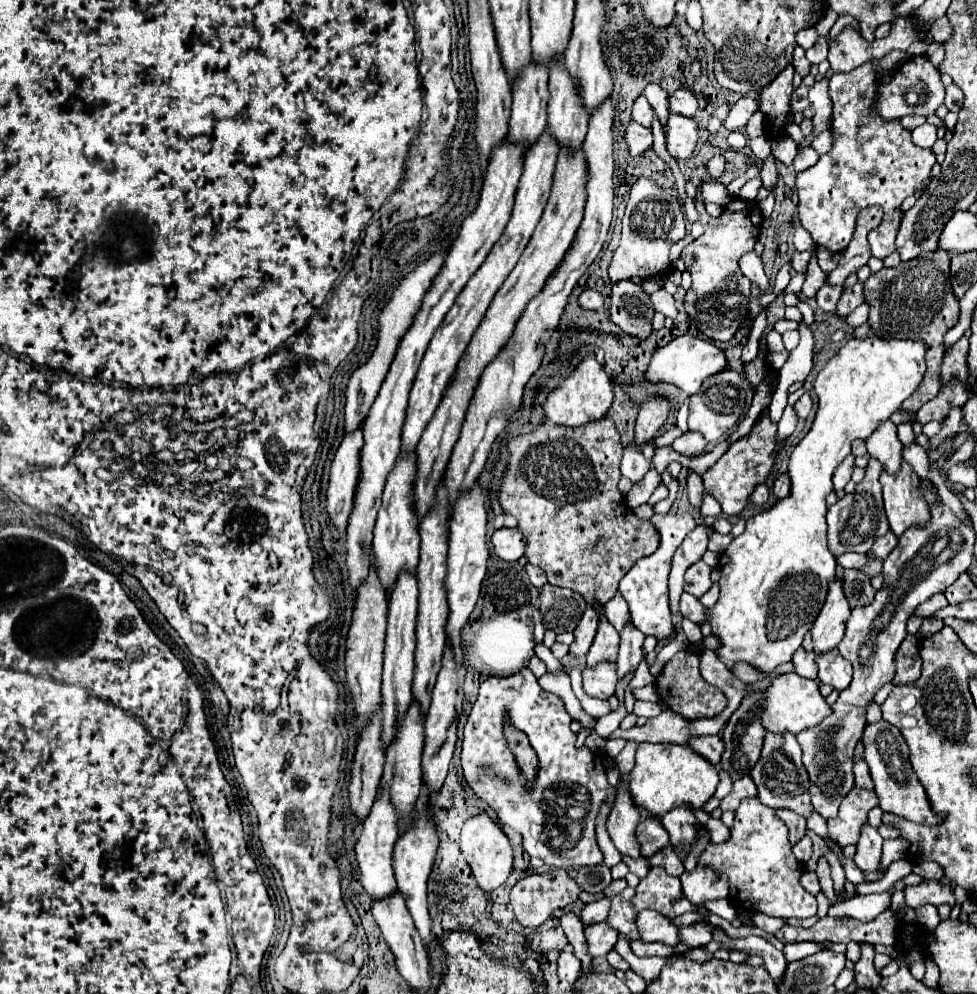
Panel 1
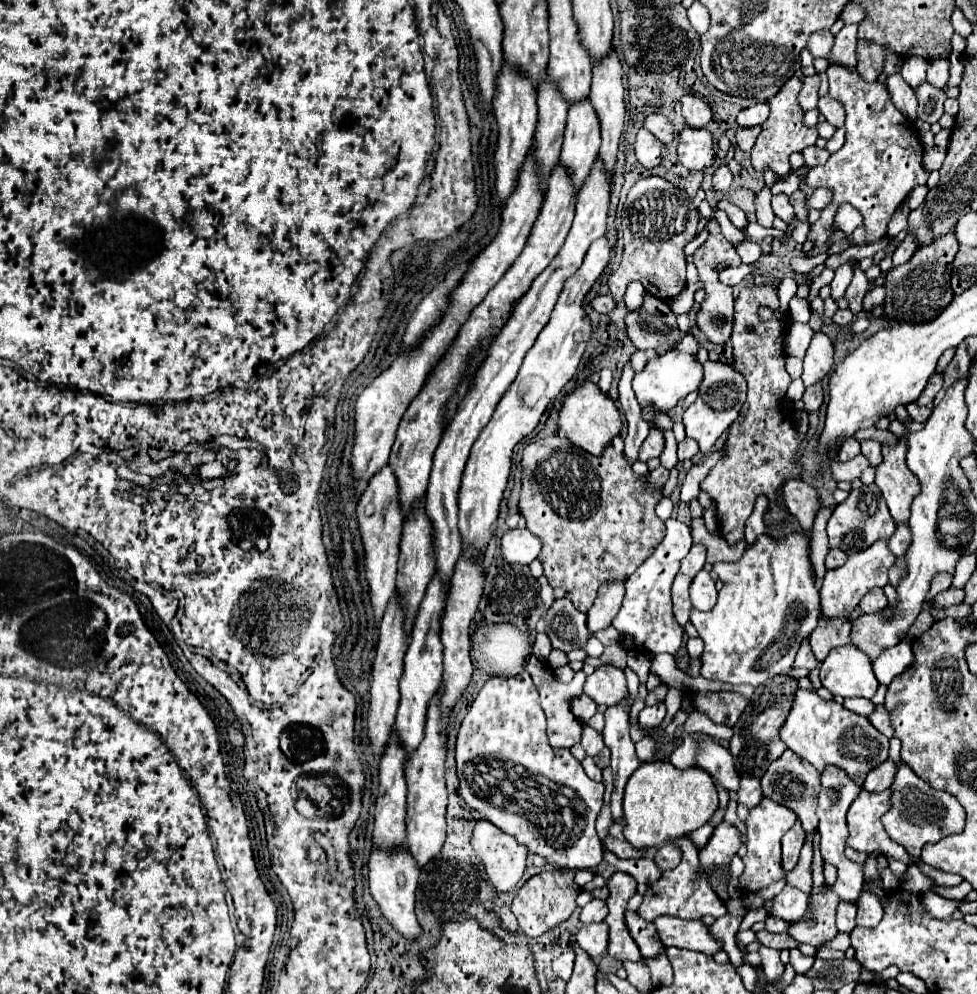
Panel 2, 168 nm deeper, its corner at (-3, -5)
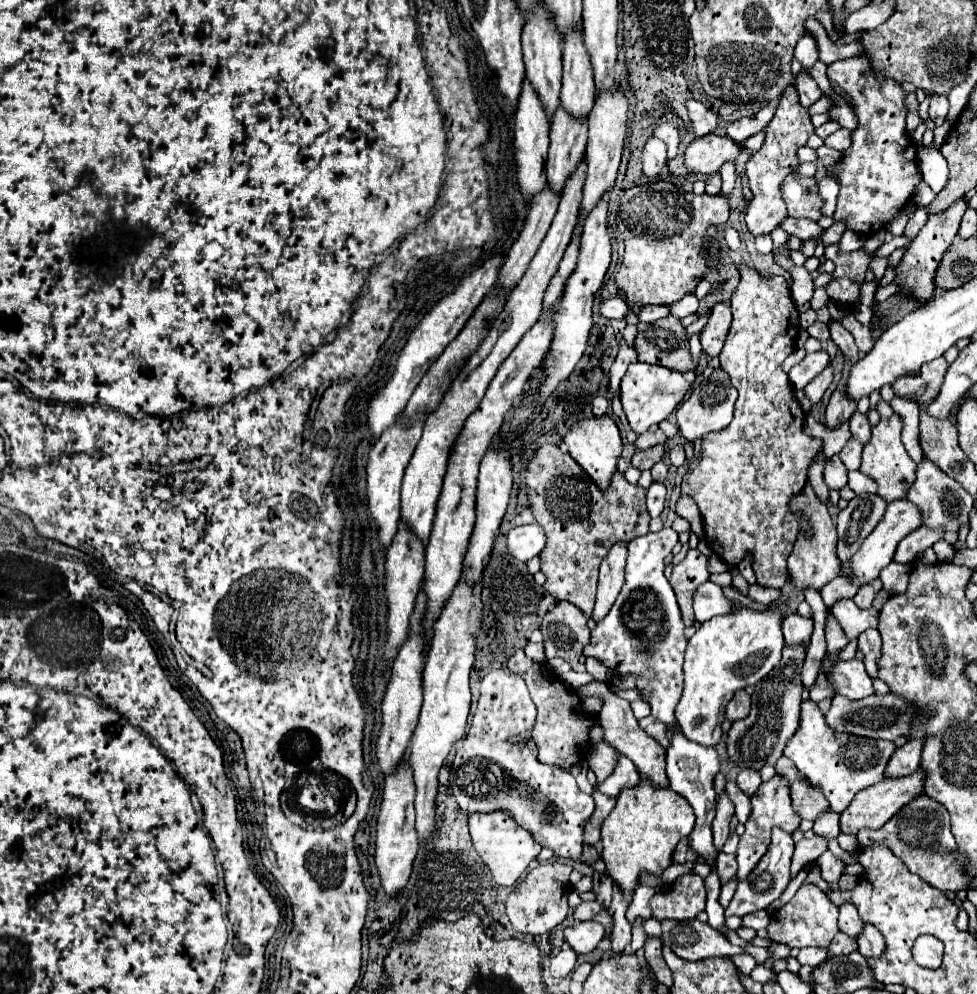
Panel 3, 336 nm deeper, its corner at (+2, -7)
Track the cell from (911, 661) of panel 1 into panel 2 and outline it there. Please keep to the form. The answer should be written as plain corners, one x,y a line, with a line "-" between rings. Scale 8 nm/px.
907,640
885,650
879,658
873,660
873,672
877,680
885,686
889,686
889,682
897,678
897,674
909,670
909,666
913,666
913,646

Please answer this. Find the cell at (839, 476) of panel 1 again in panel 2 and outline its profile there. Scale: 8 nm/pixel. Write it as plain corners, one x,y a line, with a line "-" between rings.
859,454
859,456
855,456
855,458
847,460
847,462
833,462
831,474
833,474
833,480
835,480
835,482
841,482
841,480
851,482
851,480
859,478
859,474
861,474
867,466
869,466
867,458
865,458
863,454

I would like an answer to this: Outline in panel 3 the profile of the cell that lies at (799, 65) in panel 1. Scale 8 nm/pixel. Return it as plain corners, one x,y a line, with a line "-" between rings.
806,32
806,34
798,40
794,54
796,54
796,58
802,62
804,70
810,70
812,64
818,60
818,44
816,44
814,36

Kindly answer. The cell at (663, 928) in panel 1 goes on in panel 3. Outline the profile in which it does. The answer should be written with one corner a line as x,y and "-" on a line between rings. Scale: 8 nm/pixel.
698,918
662,922
662,944
684,960
702,960
712,956
736,956
744,948
730,944
720,932

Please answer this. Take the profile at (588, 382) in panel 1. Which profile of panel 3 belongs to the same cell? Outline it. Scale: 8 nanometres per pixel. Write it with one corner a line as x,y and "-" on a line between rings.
610,416
588,418
570,428
570,432
564,436
564,450
568,450
568,454
584,468
584,472
590,476
590,480
594,484
598,484
600,492
604,492
604,488
608,488
608,484
616,472
616,464
622,454
622,438

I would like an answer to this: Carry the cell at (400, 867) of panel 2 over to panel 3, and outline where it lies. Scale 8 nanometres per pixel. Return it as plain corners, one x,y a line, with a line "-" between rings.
408,758
400,760
396,772
386,774
386,784
384,784
384,800
378,816
378,826
376,826
376,866
378,874
382,880
382,886
386,894
398,896
400,890
406,886
412,864
418,852
418,840
416,840
416,816
414,816
414,784
412,784
412,768
408,768

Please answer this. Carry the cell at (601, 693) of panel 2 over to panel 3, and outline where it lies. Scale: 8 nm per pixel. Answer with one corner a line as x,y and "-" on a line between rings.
592,682
592,684
588,684
588,686
582,686
582,688
578,688
578,694
580,694
580,698
586,698
586,696
600,696
600,698
604,698
604,706
602,706
602,710
600,710
600,714
598,714
600,726
604,728
604,740
606,740
610,746
614,746
620,754
624,754
626,758
630,758
630,760
634,762
636,770
638,770
644,778
648,778
654,786
666,788
666,786
668,786
668,778
666,778
666,772
664,772
666,750
664,750
656,740
652,740
646,732
640,730
638,720
634,718
634,714
632,714
632,710
630,710
630,704
628,704
626,700
622,700
620,696
612,694
604,682

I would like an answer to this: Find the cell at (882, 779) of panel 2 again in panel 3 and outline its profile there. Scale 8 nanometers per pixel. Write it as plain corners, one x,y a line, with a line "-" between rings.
912,738
908,744
900,746
894,752
892,760
888,762
886,778
902,778
902,776
912,774
920,766
922,746
924,746
924,740
916,740
916,738

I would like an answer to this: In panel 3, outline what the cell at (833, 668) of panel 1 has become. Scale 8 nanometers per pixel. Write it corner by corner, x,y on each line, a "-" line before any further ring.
840,660
832,668
832,678
828,678
838,694
848,696
850,700
860,700
874,694
872,678
866,674
862,660

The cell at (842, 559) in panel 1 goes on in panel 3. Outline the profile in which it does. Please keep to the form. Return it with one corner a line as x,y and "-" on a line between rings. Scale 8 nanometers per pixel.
806,486
798,496
794,496
790,500
790,508
794,512
804,514
810,522
812,522
812,536
804,536
800,534
800,538
796,540
794,552
788,558
788,574
790,574
790,582
794,584
796,590
822,590
824,584
828,584
830,580
834,580
840,574
840,558
836,554
836,542
838,542
838,534
836,534
836,526
828,514
828,508
816,498
812,486

